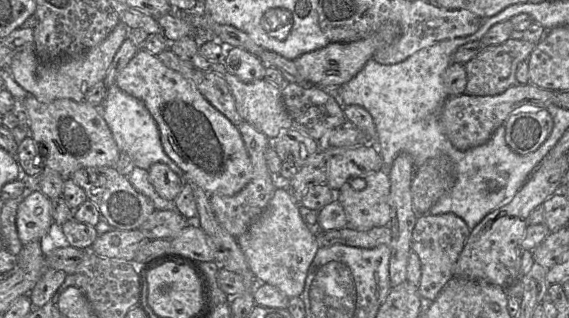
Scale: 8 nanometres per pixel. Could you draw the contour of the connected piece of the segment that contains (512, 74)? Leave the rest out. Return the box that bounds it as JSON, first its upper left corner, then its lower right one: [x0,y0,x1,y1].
[464,39,535,96]

